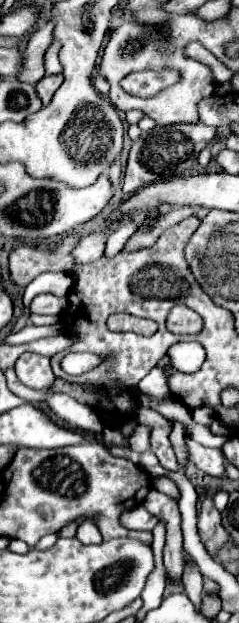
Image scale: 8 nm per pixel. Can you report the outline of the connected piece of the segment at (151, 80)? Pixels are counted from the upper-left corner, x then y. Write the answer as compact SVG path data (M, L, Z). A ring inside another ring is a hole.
M160 69L160 71L140 71L122 79L120 87L136 97L154 97L162 89L180 81L180 73L176 69Z

